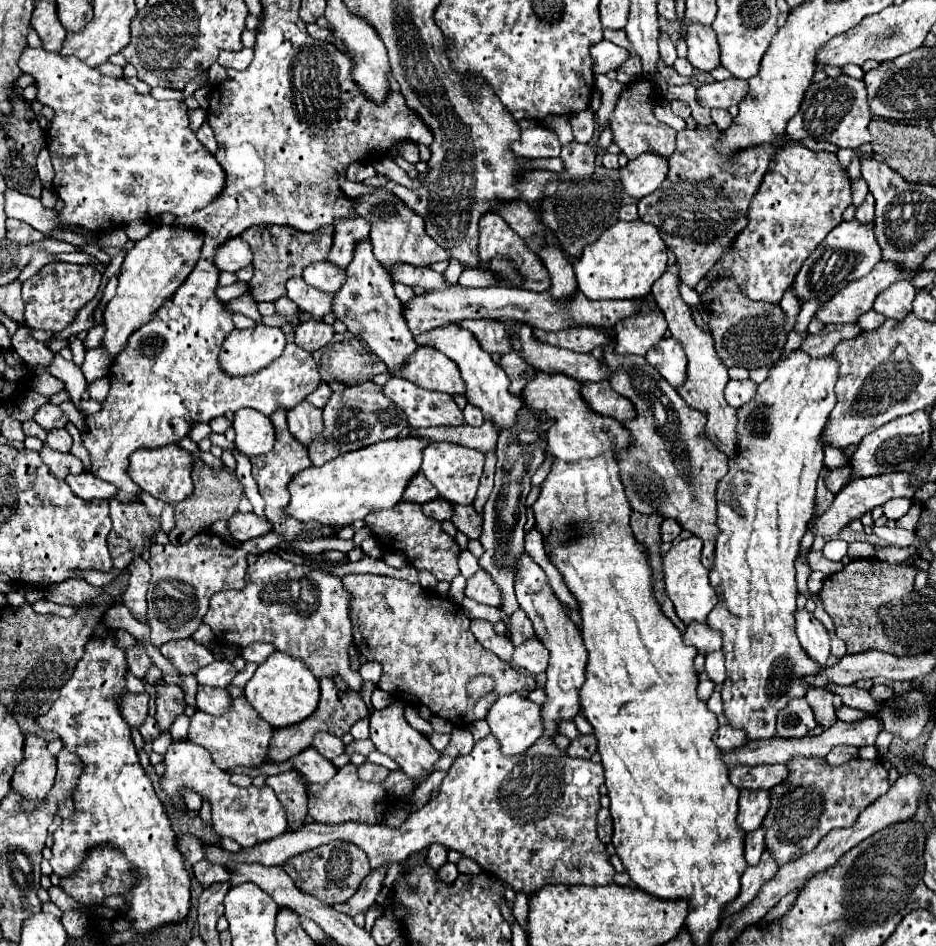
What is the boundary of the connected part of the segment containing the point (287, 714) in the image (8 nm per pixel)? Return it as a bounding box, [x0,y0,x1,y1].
[243,651,319,727]

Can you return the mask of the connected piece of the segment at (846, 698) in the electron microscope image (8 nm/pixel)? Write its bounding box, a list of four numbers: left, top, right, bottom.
[825,683,879,713]

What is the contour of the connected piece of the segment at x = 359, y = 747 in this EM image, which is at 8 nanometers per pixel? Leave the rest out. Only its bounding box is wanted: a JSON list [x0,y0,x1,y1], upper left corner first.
[345,739,375,755]

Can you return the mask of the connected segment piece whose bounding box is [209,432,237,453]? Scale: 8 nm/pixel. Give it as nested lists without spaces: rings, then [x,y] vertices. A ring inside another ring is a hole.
[[[212,432],[209,436],[213,445],[219,446],[222,450],[228,450],[232,453],[237,451],[233,441],[229,441],[224,434],[217,434]]]

